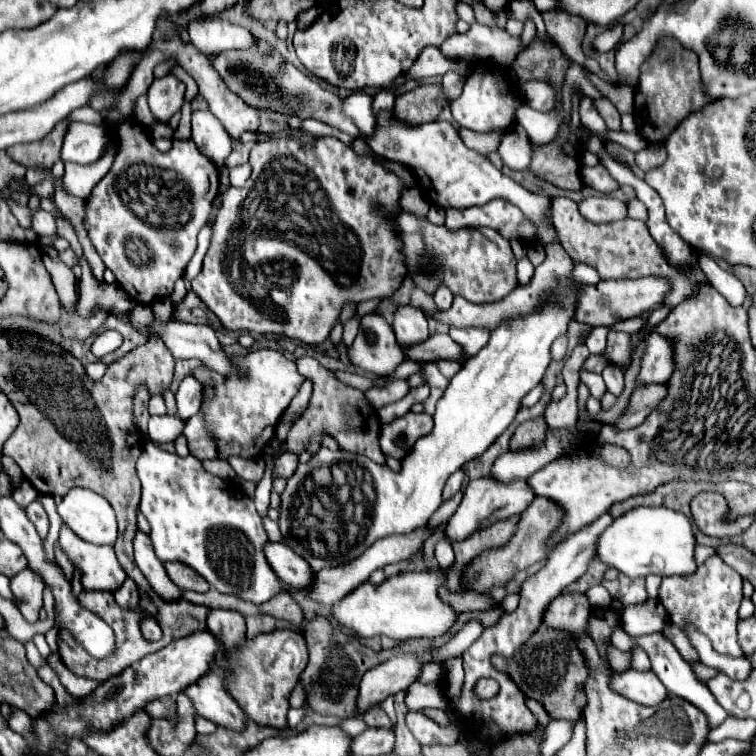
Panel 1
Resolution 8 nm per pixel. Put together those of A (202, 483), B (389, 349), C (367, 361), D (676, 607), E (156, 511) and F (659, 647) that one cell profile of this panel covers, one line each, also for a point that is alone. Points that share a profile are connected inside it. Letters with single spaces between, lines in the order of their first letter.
A E
B C
D
F

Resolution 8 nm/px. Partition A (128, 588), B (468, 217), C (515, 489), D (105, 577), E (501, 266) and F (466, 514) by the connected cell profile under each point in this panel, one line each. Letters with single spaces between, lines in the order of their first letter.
A
B
C F
D
E

